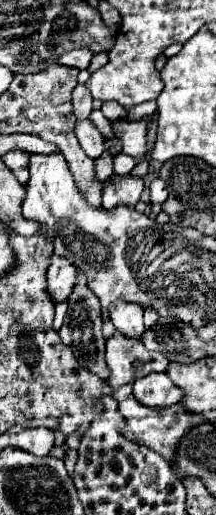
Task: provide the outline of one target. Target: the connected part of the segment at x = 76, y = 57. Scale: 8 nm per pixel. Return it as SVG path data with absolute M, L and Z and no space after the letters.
M74 49L74 51L68 51L68 53L60 55L58 63L60 65L70 65L70 67L76 67L76 69L88 69L92 55L94 53L88 51L88 49Z

